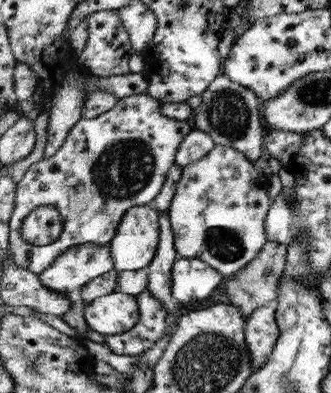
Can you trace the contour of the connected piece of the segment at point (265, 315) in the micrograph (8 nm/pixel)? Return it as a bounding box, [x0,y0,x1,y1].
[245,304,279,373]

